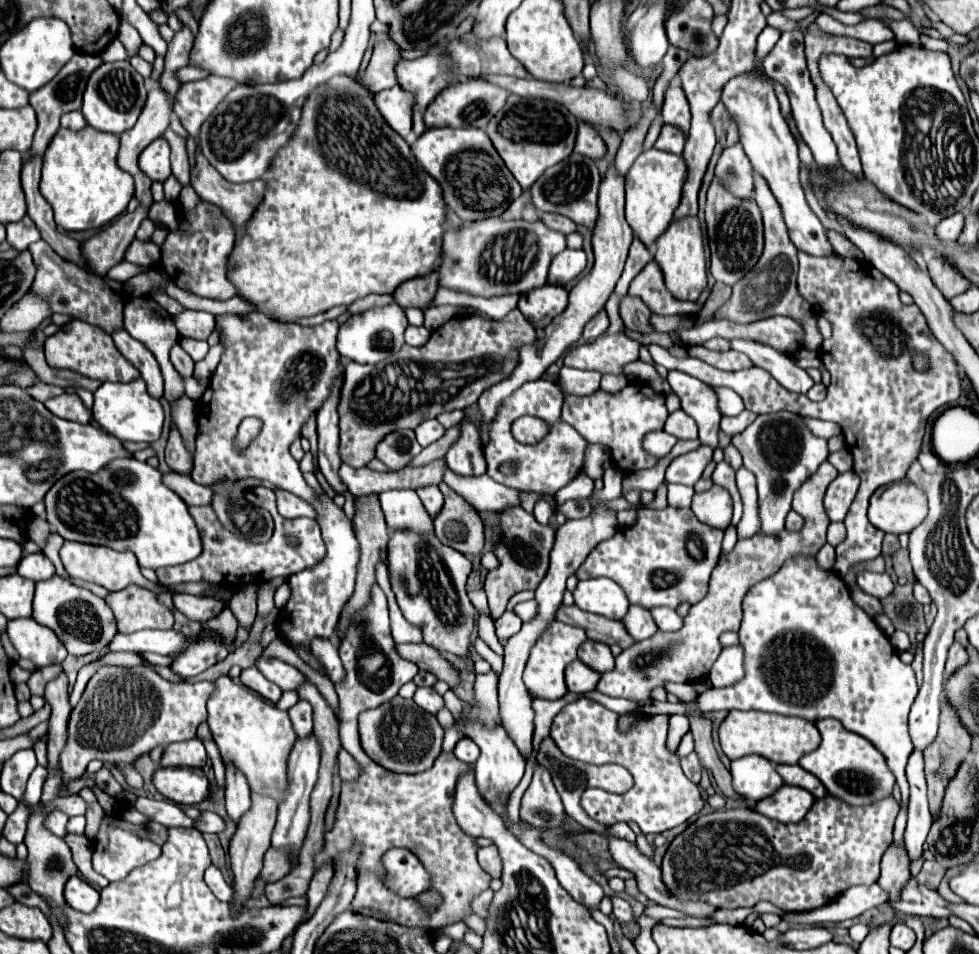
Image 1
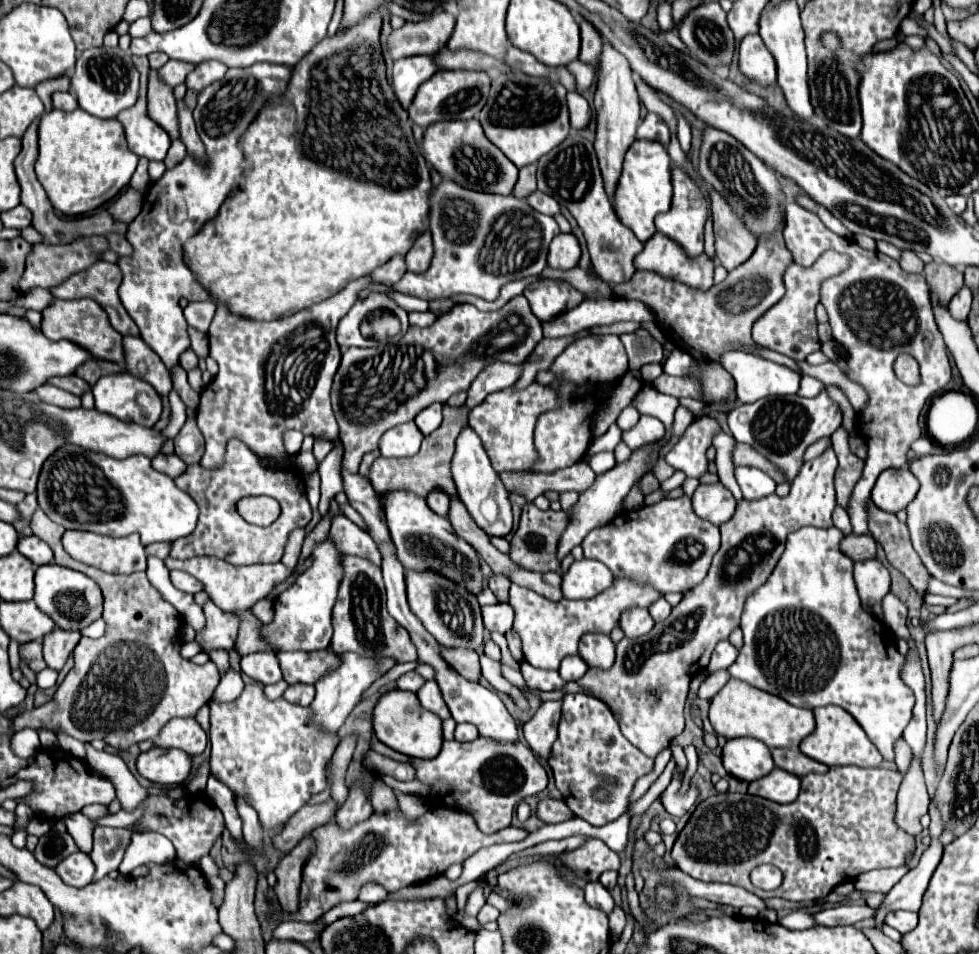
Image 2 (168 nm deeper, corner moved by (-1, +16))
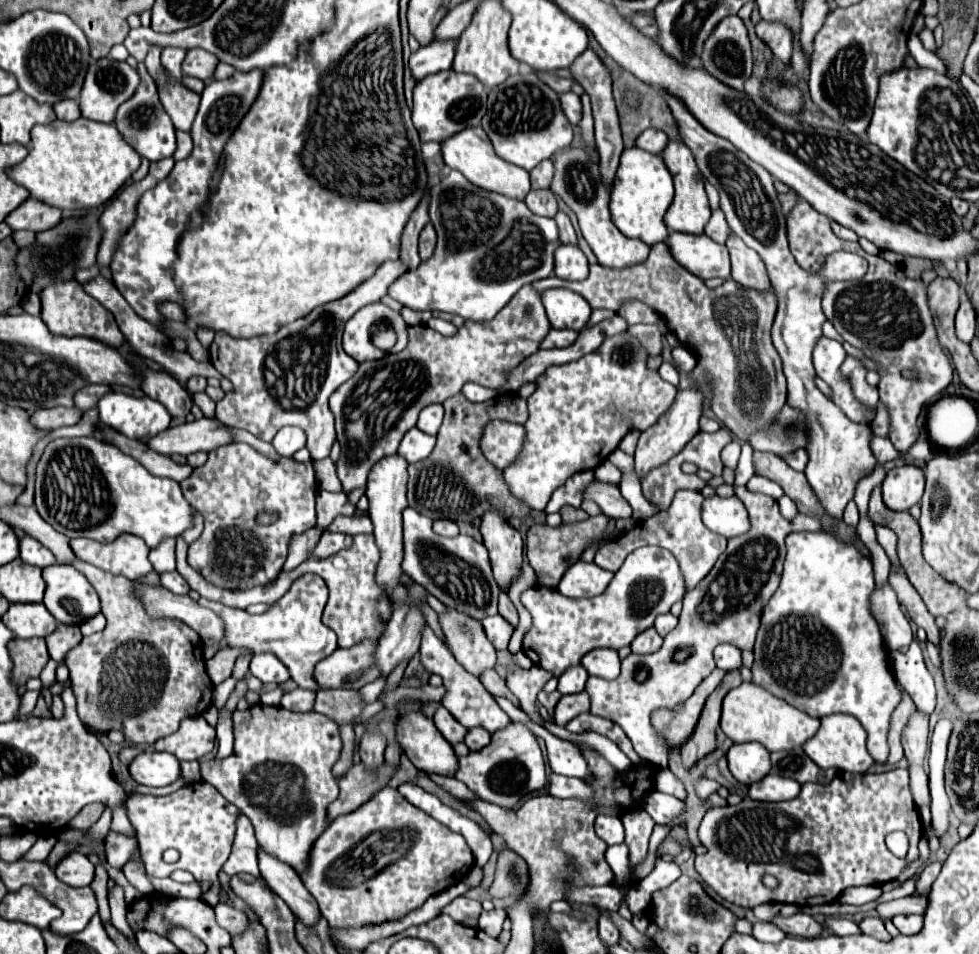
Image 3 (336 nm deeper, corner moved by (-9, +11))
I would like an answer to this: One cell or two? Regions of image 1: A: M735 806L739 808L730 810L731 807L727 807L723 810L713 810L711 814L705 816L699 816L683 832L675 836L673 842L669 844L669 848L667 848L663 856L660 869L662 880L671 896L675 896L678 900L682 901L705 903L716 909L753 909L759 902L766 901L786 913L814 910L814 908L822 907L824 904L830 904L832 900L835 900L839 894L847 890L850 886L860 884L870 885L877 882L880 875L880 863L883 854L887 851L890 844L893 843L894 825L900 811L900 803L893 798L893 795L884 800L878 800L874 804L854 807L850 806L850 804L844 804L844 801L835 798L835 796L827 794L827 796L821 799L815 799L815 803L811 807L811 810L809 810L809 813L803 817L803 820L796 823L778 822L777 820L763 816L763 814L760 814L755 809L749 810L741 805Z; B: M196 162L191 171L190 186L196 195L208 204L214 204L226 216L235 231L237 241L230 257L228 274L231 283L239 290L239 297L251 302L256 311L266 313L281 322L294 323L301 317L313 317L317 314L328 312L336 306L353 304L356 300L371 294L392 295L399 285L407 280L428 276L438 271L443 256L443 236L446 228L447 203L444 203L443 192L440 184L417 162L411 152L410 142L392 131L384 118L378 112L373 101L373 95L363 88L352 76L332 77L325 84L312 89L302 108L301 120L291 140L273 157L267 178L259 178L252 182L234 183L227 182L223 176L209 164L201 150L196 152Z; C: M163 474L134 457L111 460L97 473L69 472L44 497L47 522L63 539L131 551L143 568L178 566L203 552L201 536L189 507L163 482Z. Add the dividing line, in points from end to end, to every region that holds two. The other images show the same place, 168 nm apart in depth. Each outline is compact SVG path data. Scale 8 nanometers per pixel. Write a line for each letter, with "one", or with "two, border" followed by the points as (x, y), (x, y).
A: one
B: two, border (266, 178), (265, 194), (254, 209), (254, 213), (237, 240)
C: one

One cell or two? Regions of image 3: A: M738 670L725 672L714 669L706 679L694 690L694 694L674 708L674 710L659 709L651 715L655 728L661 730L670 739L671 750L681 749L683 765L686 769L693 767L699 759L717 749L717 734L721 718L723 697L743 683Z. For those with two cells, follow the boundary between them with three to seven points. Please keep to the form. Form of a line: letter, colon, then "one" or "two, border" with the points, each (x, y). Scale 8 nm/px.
A: two, border (726, 672), (705, 699), (699, 716), (692, 727), (692, 731), (680, 748)

